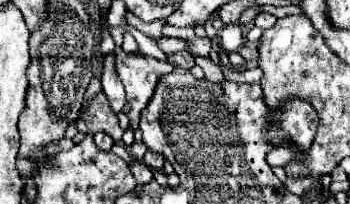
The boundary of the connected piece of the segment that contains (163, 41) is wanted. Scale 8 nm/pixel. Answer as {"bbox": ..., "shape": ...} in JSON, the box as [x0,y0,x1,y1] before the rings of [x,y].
{"bbox":[154,37,186,55],"shape":[[[154,37],[154,41],[158,43],[158,47],[160,47],[166,55],[186,49],[186,41],[184,41],[184,39],[178,39],[178,37]]]}

